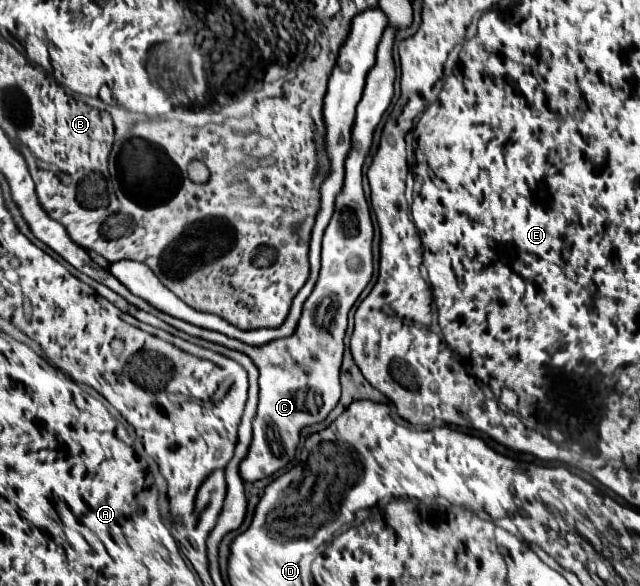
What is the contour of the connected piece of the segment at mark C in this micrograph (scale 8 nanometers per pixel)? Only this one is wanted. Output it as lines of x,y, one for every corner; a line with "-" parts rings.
389,26
383,32
377,50
377,62
367,74
363,98
357,106
357,118
353,124
353,150
345,160
345,188
337,196
335,214
325,230
321,274
311,296
303,304
297,330
289,338
269,342
269,346
257,346
257,350
249,350
249,346
241,346
241,342
233,338
233,348
255,358
259,368
259,410
253,420
253,442
247,450
247,456
239,464
239,474
245,482
257,482
285,468
295,456
301,430
305,426
323,422
341,398
339,370
345,350
343,338
347,332
347,316
373,276
375,228
371,220
371,208
363,194
361,174
365,156
371,148
373,130
393,98
395,34
395,26

